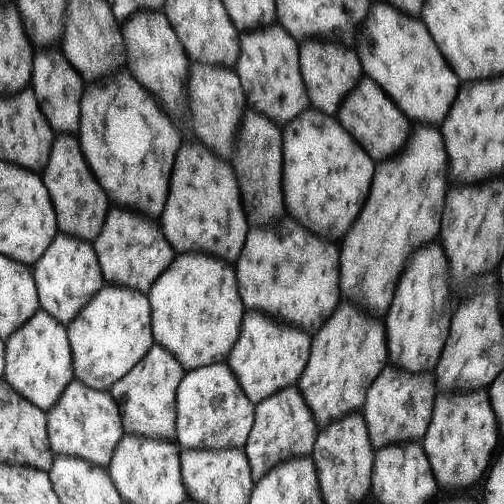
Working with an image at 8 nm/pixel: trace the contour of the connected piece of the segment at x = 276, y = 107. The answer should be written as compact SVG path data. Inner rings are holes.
M280 21L260 30L239 32L239 40L240 58L236 60L236 72L244 91L245 105L272 120L282 132L288 122L311 107L301 74L299 42L284 30Z

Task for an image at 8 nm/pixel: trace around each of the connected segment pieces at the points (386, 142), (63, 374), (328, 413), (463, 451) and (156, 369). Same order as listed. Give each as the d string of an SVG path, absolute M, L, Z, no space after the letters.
M366 75L352 88L348 98L344 98L344 104L340 106L336 117L352 134L354 140L360 142L360 146L368 152L374 164L384 162L384 158L392 158L394 154L400 154L400 150L404 150L404 144L408 142L408 136L412 134L411 120L390 100L388 94Z
M40 308L26 325L12 333L5 342L7 366L3 378L40 410L45 413L52 410L66 386L75 379L67 326Z
M344 298L324 326L312 335L308 364L297 385L320 429L346 414L363 410L368 387L389 363L384 320Z
M488 388L468 392L437 392L433 404L433 413L422 444L432 465L434 478L440 490L446 488L468 488L472 486L488 468L490 456L500 440L500 426L496 412L492 410L492 401Z
M154 343L144 358L109 390L119 406L125 432L176 442L176 389L186 373L180 362L168 350Z

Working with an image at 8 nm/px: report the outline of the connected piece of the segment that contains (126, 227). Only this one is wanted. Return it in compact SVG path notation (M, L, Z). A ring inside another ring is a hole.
M111 204L108 208L102 230L94 240L93 247L106 283L116 282L114 285L140 290L142 294L148 294L154 280L172 264L176 256L176 250L164 238L159 220L116 204Z

